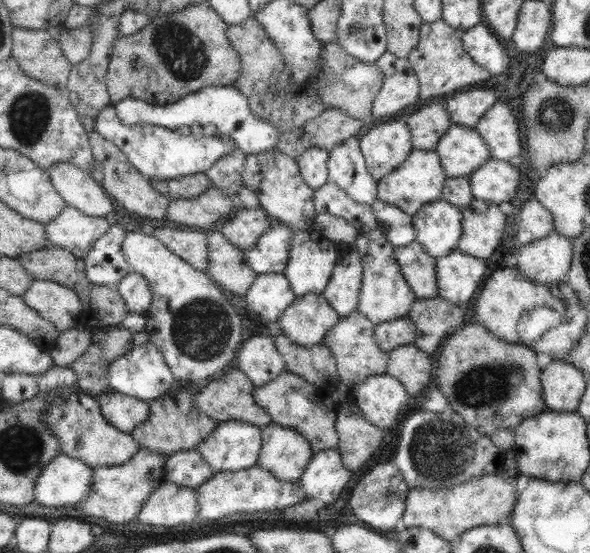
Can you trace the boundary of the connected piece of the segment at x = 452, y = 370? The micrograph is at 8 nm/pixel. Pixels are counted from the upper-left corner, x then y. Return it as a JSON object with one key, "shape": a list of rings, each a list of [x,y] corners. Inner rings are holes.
{"shape":[[[482,324],[465,325],[452,333],[446,340],[446,344],[440,350],[438,356],[438,368],[436,368],[436,380],[438,389],[448,400],[451,410],[460,414],[472,428],[476,428],[480,434],[488,436],[498,448],[503,452],[513,450],[514,436],[518,424],[520,424],[520,416],[504,416],[504,400],[508,400],[508,390],[518,384],[518,382],[540,382],[541,369],[536,363],[536,352],[530,349],[526,344],[518,341],[509,343],[500,340],[494,336],[492,332],[488,332]]]}

